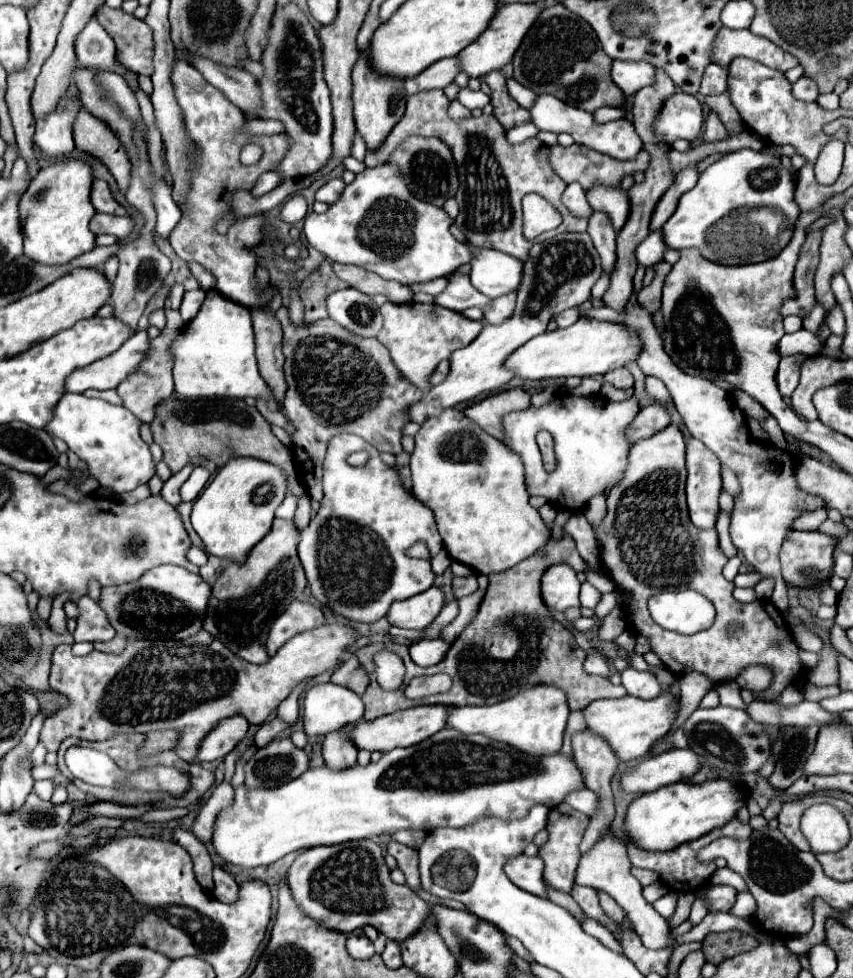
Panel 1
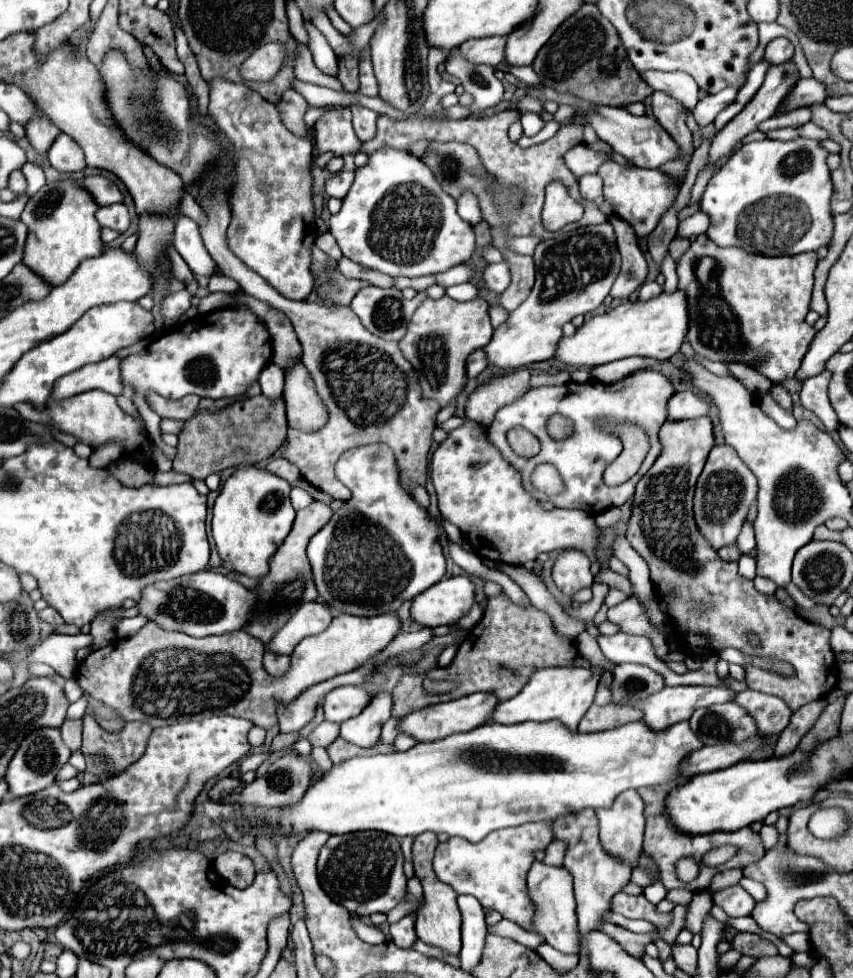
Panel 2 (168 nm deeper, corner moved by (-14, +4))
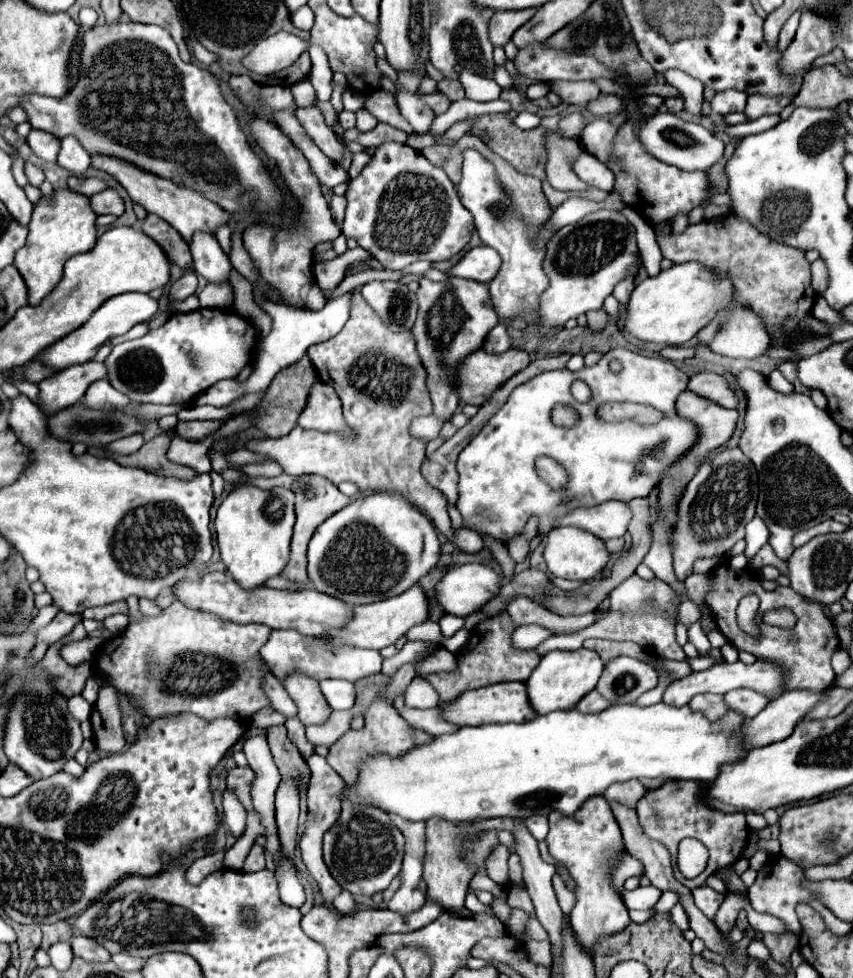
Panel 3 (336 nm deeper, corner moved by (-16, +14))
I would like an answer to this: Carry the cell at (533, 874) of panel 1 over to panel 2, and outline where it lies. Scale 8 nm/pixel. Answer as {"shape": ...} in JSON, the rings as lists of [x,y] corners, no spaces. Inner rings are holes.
{"shape":[[[536,861],[526,877],[530,899],[534,905],[538,905],[538,915],[534,917],[534,929],[544,935],[546,943],[562,953],[576,953],[578,951],[578,927],[576,927],[576,903],[572,893],[572,875],[566,871],[566,867],[554,867]]]}

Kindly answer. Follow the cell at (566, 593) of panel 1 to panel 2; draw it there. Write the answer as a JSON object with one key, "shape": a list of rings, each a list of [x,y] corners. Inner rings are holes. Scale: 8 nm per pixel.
{"shape":[[[578,549],[562,551],[554,561],[552,579],[562,593],[572,597],[580,589],[590,587],[594,581],[590,573],[590,559]]]}

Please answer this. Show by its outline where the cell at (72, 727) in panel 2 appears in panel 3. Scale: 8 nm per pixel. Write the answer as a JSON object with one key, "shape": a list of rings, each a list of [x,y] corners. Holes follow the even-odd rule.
{"shape":[[[76,695],[76,697],[70,697],[68,699],[68,709],[70,713],[78,719],[78,721],[86,721],[92,713],[92,705],[82,697],[82,695]]]}

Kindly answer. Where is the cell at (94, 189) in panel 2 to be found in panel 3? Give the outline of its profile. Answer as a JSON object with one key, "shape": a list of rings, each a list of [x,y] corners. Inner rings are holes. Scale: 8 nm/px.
{"shape":[[[70,175],[70,177],[68,177],[68,189],[74,191],[74,193],[80,193],[80,195],[92,197],[94,193],[104,191],[104,189],[106,189],[106,183],[100,181],[100,179],[86,179],[86,177]]]}

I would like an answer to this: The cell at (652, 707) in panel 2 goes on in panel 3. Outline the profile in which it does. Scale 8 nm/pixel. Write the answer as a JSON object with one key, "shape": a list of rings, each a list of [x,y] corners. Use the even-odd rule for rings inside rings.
{"shape":[[[736,661],[736,663],[718,663],[706,671],[700,671],[700,673],[692,673],[684,679],[676,679],[664,693],[664,703],[668,705],[674,705],[674,707],[682,707],[682,705],[688,705],[688,701],[698,695],[698,693],[718,693],[718,695],[724,695],[732,689],[738,689],[738,687],[746,687],[746,689],[754,689],[770,699],[778,697],[784,689],[780,689],[780,685],[784,685],[784,673],[780,673],[780,669],[776,669],[776,663],[774,661],[756,661],[752,665],[746,665],[742,661]]]}

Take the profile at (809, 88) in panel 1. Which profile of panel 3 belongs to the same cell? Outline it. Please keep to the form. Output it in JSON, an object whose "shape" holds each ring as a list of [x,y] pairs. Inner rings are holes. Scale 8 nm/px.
{"shape":[[[750,95],[744,115],[748,119],[758,119],[768,113],[780,113],[788,103],[792,101],[792,95],[780,95],[780,97],[766,97],[766,95]]]}

